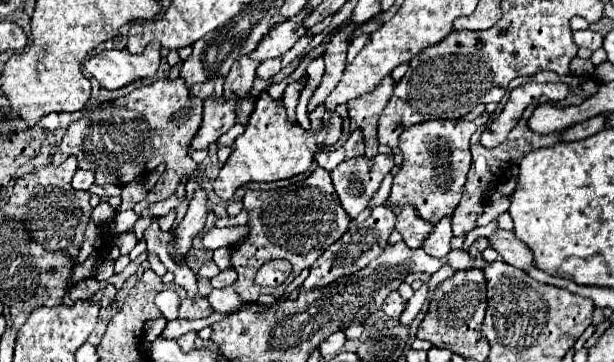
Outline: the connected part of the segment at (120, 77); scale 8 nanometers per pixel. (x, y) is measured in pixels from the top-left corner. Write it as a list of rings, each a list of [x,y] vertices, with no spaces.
[[[149,43],[141,55],[133,55],[127,49],[107,49],[93,55],[85,63],[85,69],[101,83],[101,87],[113,91],[135,79],[153,77],[159,69],[159,49],[159,43]]]

